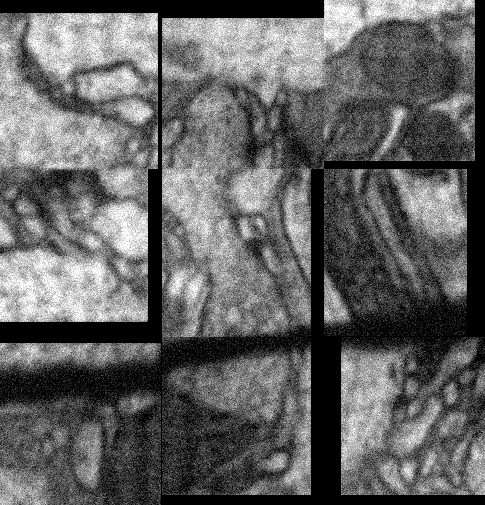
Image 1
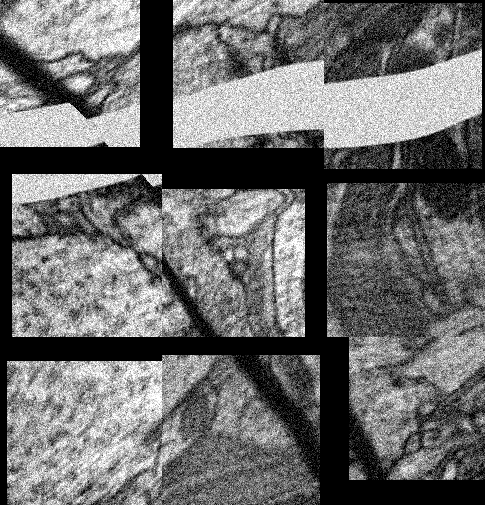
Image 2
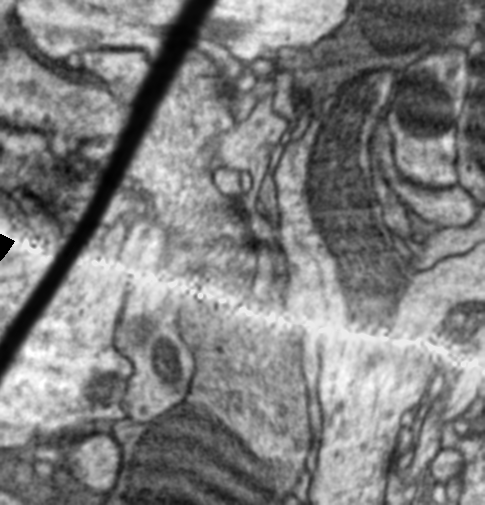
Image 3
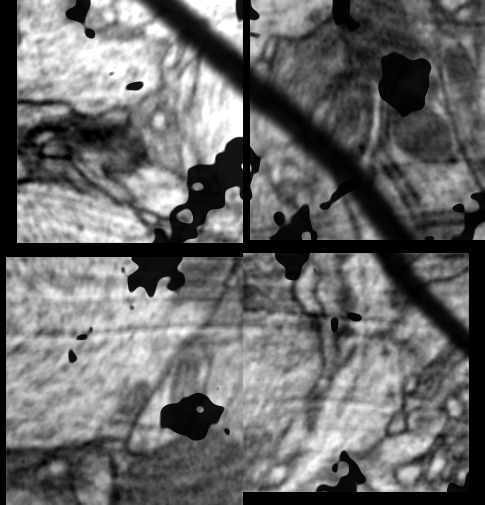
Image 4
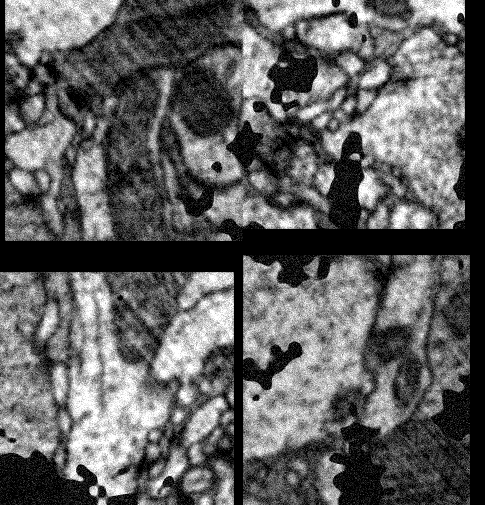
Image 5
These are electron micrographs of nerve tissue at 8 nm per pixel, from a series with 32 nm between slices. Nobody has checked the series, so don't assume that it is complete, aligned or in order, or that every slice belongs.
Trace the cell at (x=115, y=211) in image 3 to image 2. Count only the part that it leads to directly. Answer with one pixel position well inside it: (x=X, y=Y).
(x=147, y=229)

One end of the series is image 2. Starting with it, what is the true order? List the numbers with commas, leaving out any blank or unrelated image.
2, 4, 1, 5, 3

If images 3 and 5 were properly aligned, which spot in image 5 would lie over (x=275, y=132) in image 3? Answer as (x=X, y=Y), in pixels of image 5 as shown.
(x=66, y=133)

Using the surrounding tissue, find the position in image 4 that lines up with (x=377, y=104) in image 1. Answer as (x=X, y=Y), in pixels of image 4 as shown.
(x=358, y=83)

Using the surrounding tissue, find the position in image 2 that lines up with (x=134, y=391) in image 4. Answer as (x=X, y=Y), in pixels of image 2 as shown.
(x=154, y=427)

